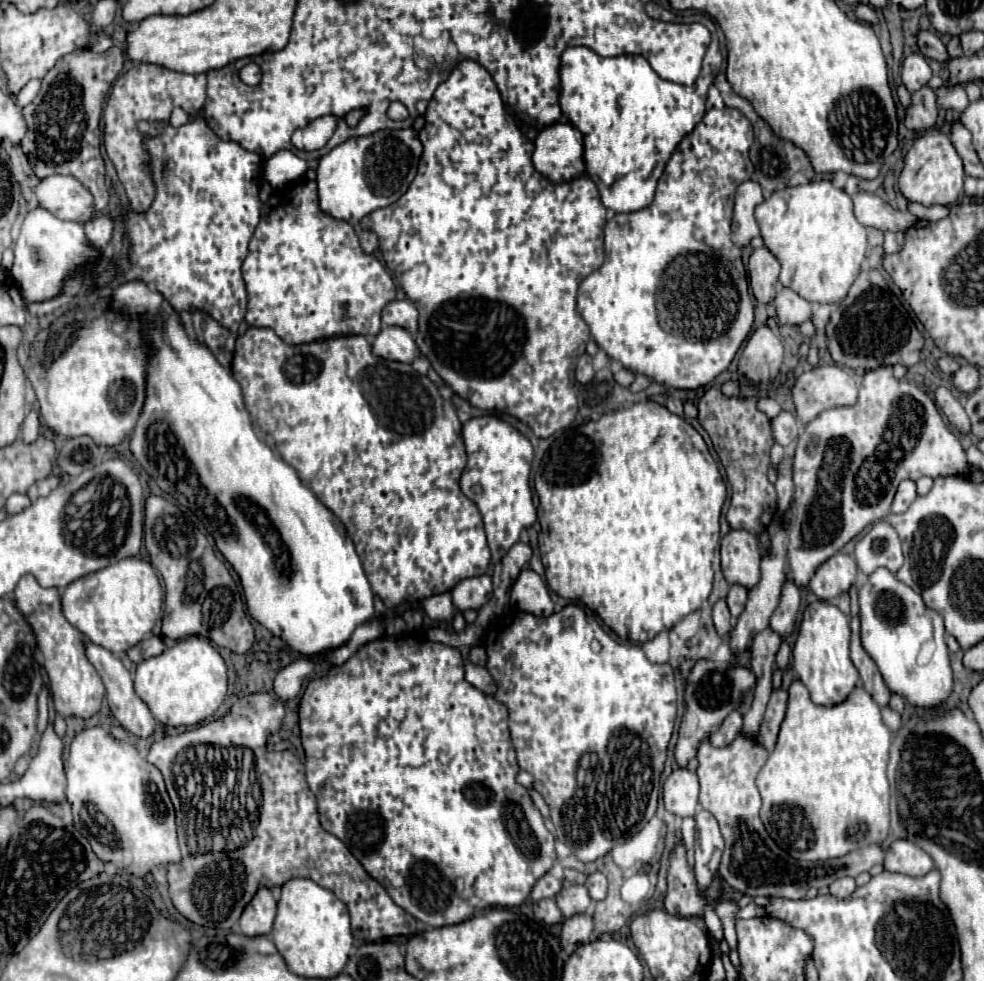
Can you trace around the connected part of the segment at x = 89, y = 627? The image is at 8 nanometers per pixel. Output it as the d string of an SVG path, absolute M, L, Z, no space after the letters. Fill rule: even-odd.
M131 557L73 581L65 587L61 601L67 621L91 643L101 645L111 653L123 653L155 627L163 609L163 589L151 563Z

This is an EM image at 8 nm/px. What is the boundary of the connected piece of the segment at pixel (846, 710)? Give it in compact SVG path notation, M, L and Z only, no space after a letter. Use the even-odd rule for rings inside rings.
M799 679L789 685L787 695L787 711L777 745L757 775L763 801L761 821L767 833L791 857L807 861L827 861L859 847L883 843L889 837L889 781L885 771L891 733L881 721L881 709L863 687L855 687L843 703L831 707L815 705Z

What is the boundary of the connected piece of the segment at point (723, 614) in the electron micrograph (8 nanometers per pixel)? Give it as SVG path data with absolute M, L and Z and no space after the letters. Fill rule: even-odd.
M725 599L717 601L717 605L713 607L713 621L715 621L715 629L721 637L725 637L731 631L731 615L729 615Z

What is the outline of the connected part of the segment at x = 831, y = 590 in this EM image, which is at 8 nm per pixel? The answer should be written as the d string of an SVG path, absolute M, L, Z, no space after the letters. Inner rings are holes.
M835 553L817 569L815 577L809 583L809 589L819 599L831 599L835 595L847 593L853 585L857 585L855 559L845 553Z

